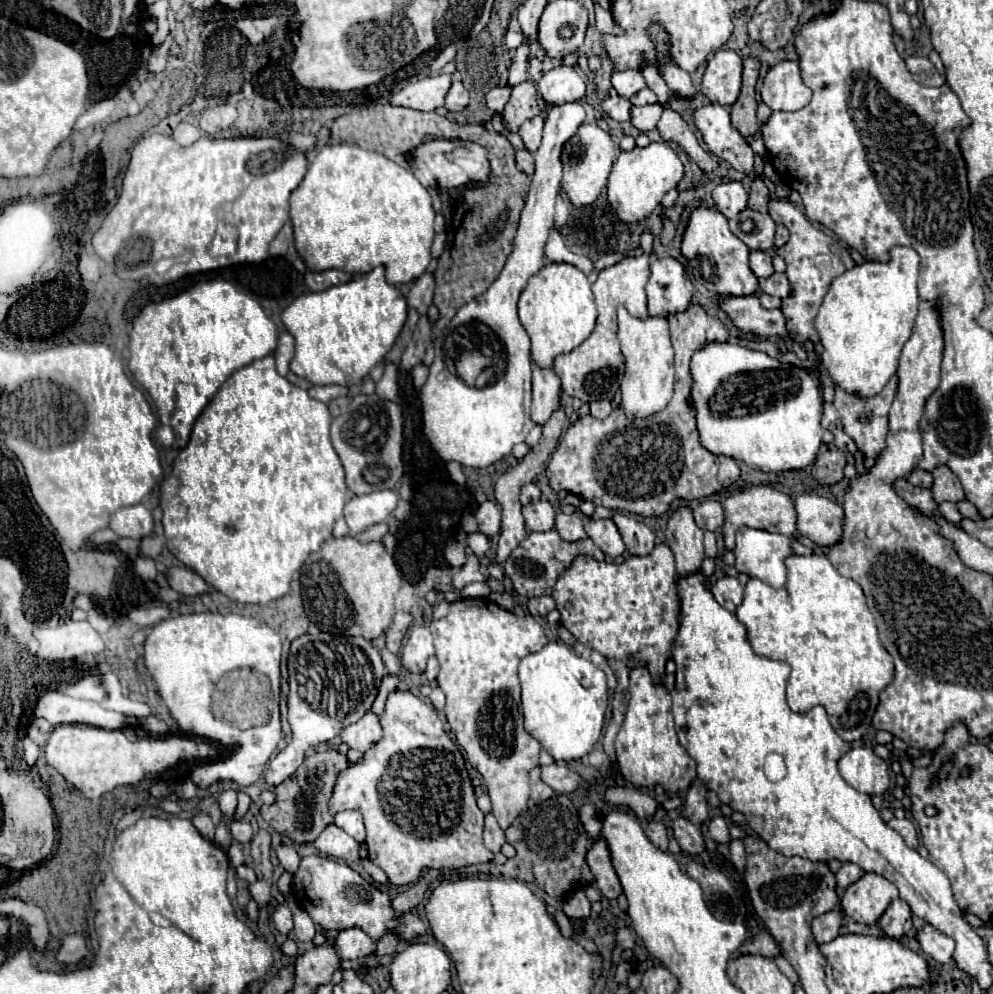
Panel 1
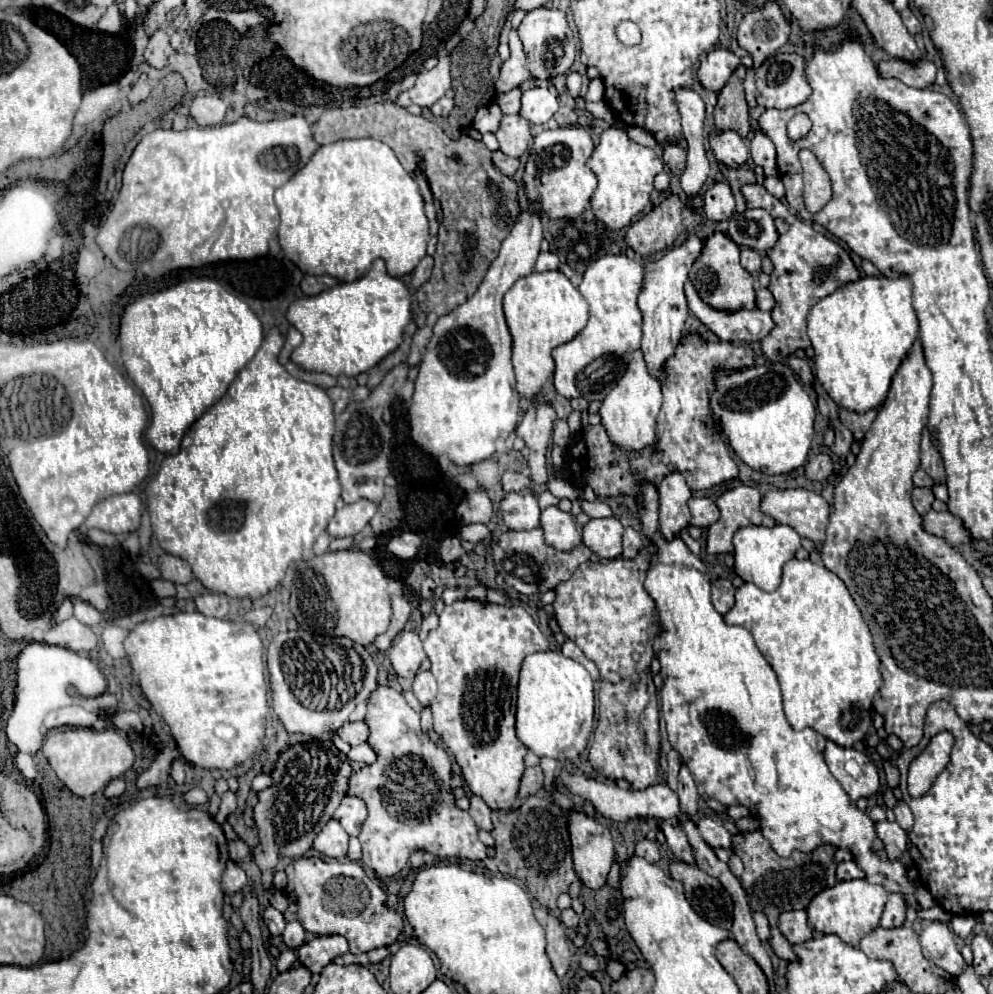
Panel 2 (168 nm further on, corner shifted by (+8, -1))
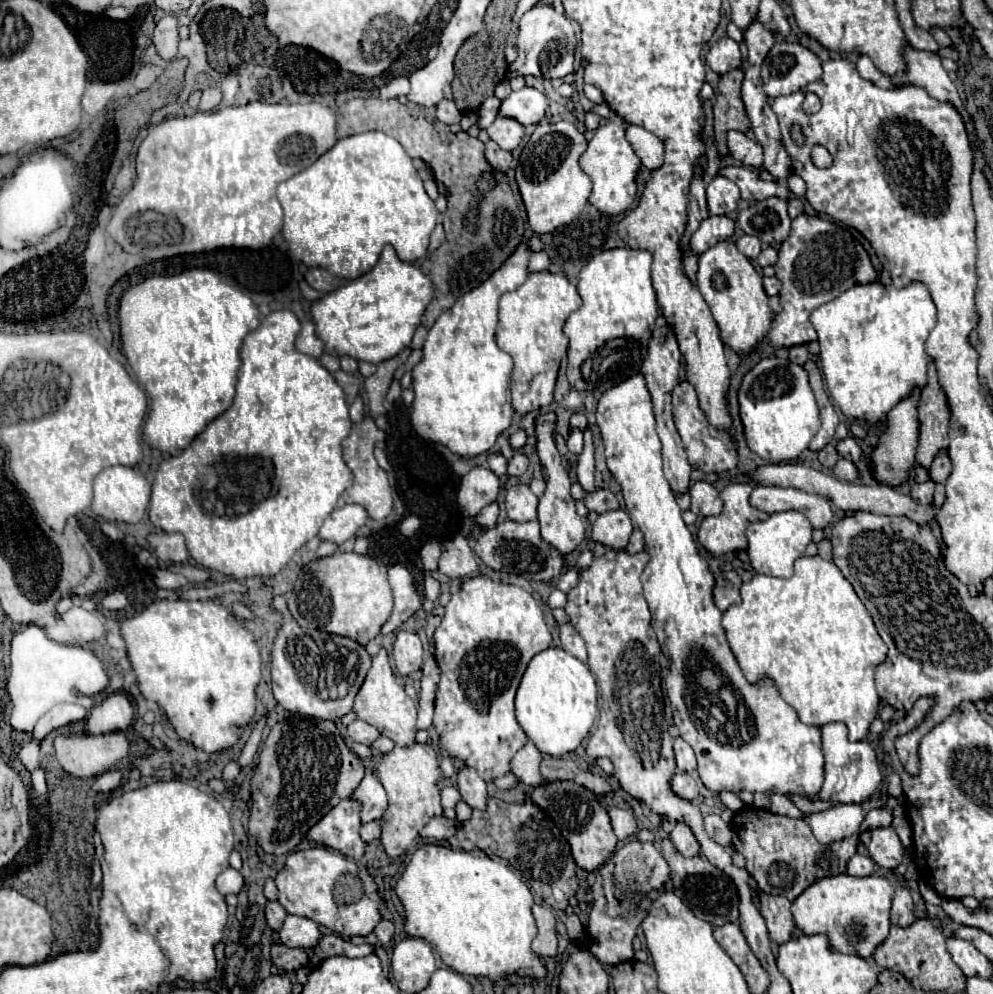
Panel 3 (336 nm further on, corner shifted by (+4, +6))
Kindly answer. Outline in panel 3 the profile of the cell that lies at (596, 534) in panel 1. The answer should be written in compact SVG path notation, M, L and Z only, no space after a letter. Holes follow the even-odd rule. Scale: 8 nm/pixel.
M622 509L606 511L592 523L592 539L608 549L624 549L632 533L630 515Z

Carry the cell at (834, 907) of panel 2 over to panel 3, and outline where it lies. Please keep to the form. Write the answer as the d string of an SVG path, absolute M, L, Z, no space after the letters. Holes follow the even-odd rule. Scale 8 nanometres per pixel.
M836 875L824 877L806 889L794 903L794 921L798 929L806 935L828 935L832 949L840 953L858 953L860 957L872 957L874 949L886 939L890 927L890 903L892 903L892 885L888 879L878 875L852 877Z

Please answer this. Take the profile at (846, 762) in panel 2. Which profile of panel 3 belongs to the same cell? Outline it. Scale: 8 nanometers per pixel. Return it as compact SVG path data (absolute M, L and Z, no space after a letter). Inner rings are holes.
M842 723L822 725L822 749L826 757L826 781L818 793L818 799L834 803L864 803L878 789L882 773L874 749L866 741L850 743Z

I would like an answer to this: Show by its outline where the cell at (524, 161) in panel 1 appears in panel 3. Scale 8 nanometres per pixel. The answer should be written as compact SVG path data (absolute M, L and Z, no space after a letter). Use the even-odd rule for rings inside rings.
M488 141L486 143L486 159L490 165L494 165L496 169L506 173L510 169L510 163L512 163L512 153L500 149L494 141Z

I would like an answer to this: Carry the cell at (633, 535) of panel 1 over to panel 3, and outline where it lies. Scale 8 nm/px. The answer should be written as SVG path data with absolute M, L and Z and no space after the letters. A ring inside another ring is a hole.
M634 529L632 531L632 537L630 537L630 543L626 547L628 553L640 553L644 549L644 535L640 529Z

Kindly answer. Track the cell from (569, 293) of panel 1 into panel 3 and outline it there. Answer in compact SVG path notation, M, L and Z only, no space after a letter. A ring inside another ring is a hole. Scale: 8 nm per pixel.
M540 271L530 273L526 283L514 291L508 291L500 299L500 323L498 323L498 347L514 359L512 373L512 405L518 413L528 413L552 403L552 391L562 357L566 355L568 341L562 333L562 325L568 315L582 307L576 285L564 275Z

